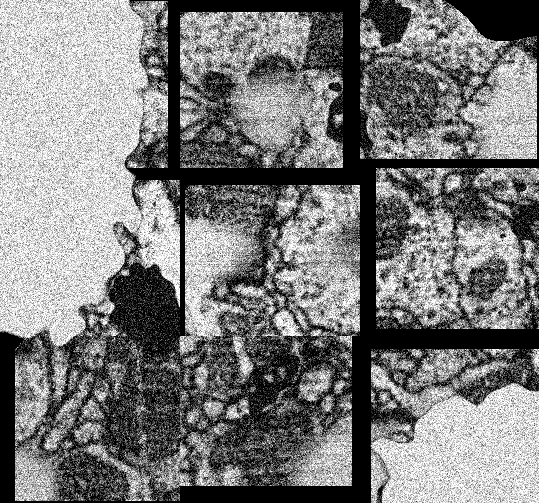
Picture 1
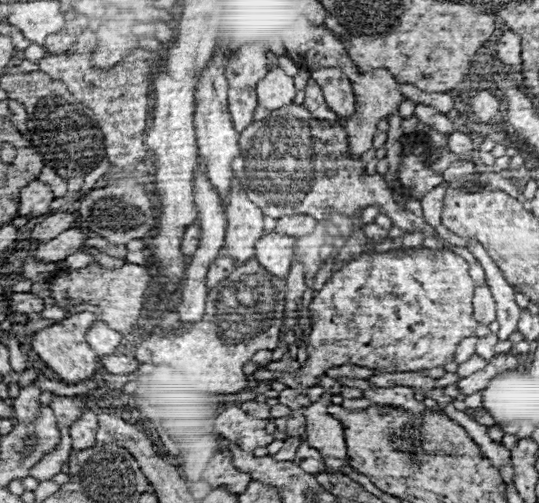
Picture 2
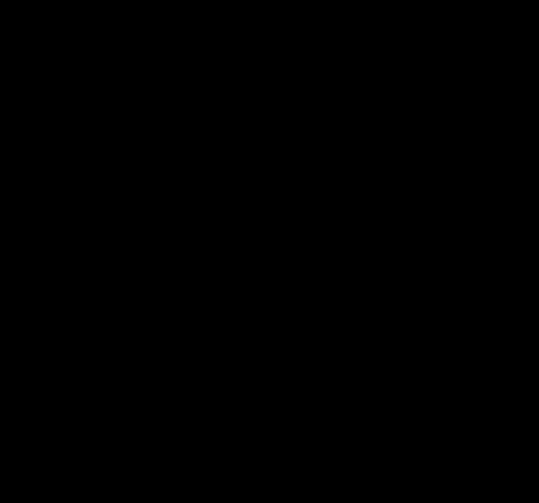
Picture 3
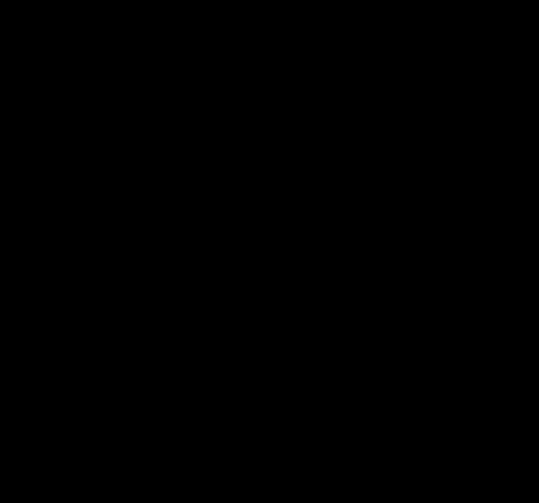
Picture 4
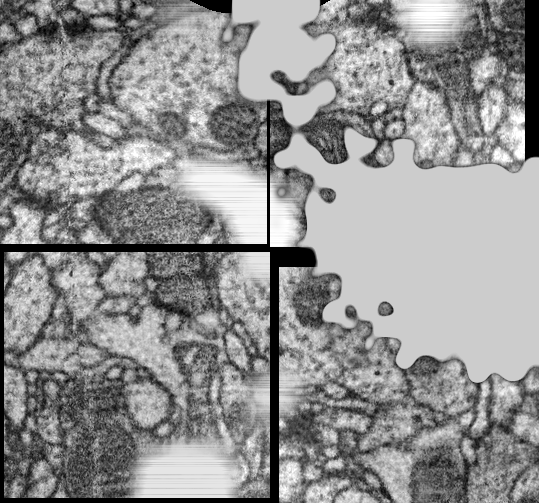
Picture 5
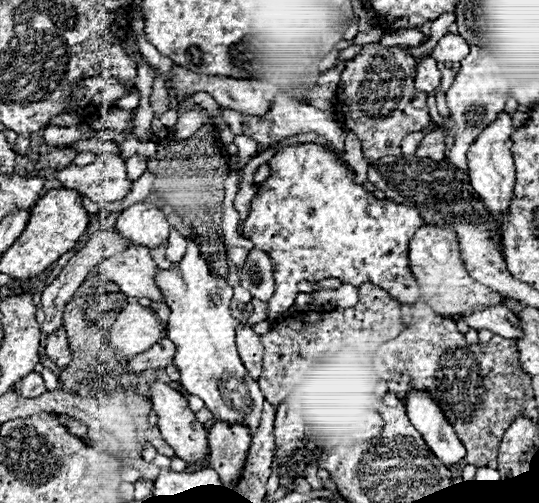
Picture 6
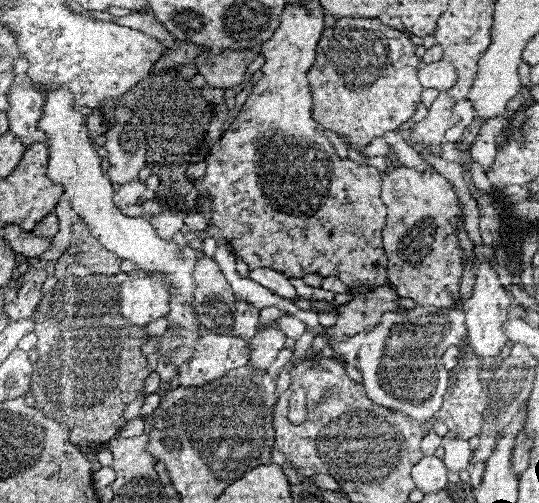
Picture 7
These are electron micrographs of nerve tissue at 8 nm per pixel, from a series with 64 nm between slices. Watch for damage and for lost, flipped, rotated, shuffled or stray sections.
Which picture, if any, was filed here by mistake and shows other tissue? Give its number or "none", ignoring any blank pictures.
2

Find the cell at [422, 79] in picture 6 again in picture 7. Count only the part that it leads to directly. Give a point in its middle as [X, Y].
[441, 76]

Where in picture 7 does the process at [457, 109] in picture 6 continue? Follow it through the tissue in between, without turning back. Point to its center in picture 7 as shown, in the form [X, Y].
[464, 32]

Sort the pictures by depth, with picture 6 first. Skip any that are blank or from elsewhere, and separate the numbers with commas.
6, 5, 1, 7

